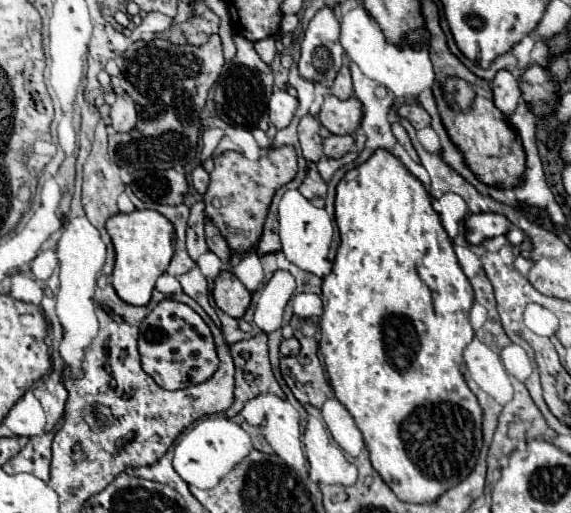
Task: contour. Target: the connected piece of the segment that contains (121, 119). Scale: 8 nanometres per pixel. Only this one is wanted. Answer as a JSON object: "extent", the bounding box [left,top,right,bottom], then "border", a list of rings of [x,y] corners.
{"extent":[111,94,137,132],"border":[[[119,94],[115,104],[111,106],[111,120],[115,132],[131,132],[137,122],[137,112],[135,112],[135,102],[127,94]]]}

